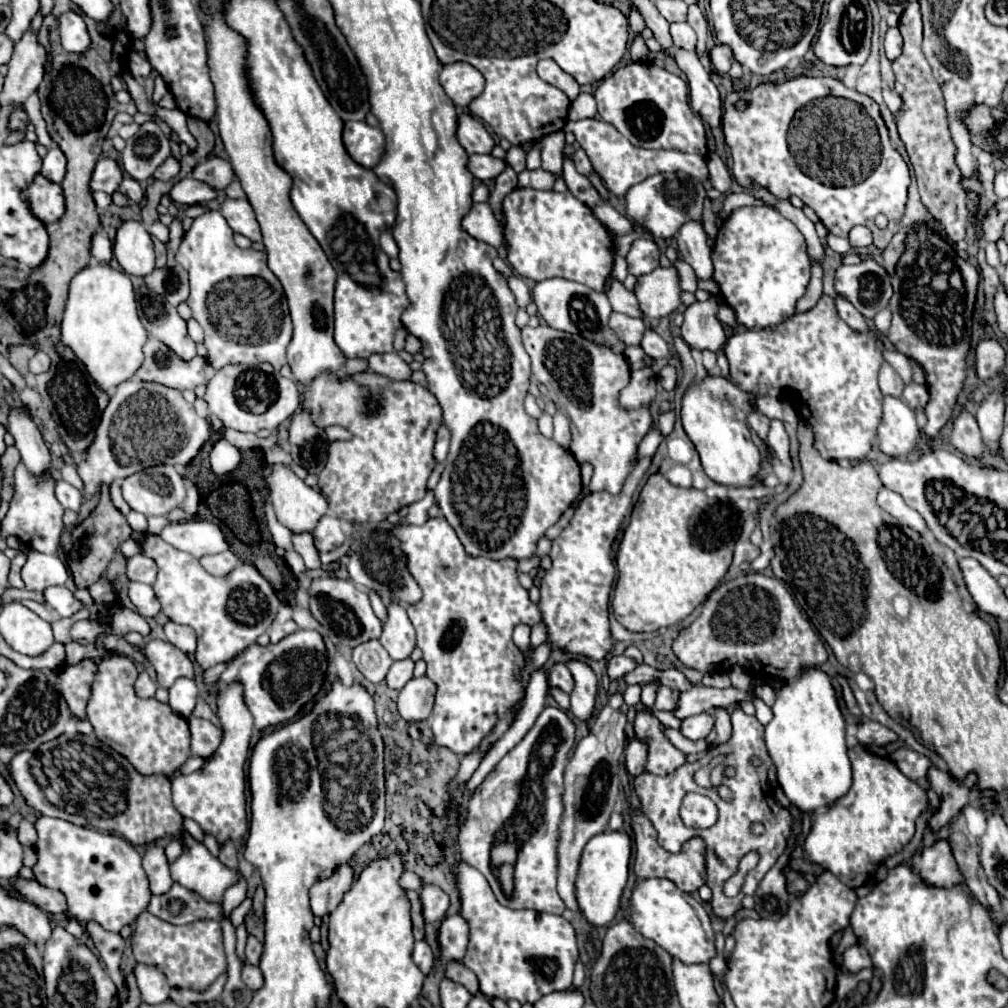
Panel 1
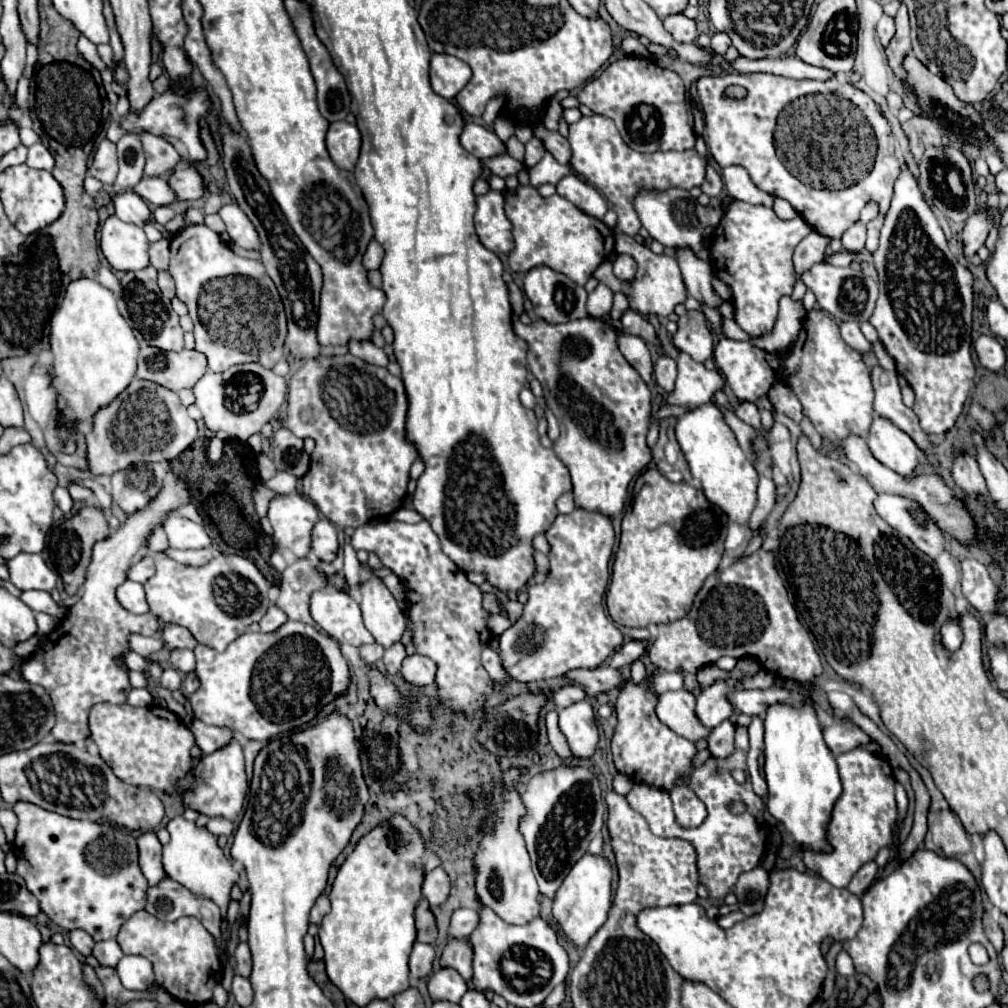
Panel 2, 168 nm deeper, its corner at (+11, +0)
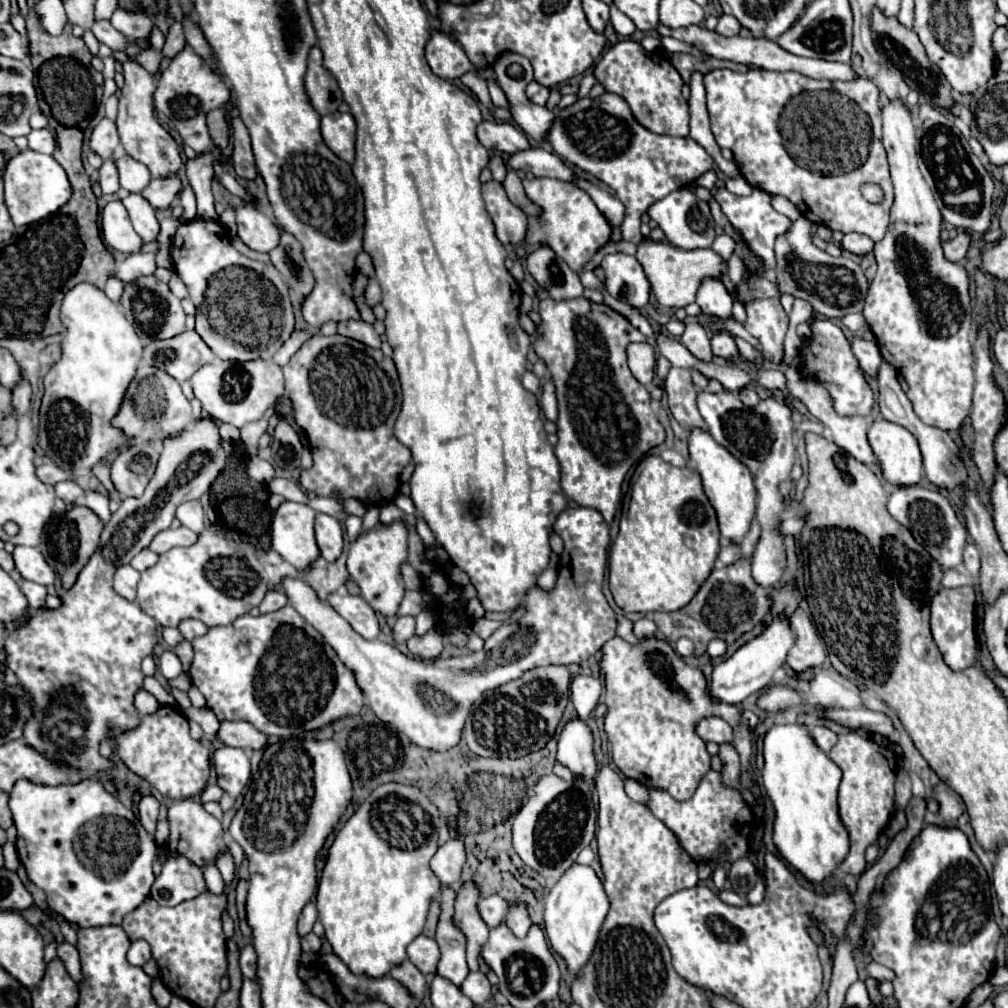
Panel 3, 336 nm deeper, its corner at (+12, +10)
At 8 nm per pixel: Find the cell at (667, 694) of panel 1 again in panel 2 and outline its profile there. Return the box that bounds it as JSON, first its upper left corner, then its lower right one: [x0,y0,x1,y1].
[656,690,712,742]

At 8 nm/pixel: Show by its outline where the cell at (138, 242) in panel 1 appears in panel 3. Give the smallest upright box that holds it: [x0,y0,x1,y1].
[101,200,143,254]

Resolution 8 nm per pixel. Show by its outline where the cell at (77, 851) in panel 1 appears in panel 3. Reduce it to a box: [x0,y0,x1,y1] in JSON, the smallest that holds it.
[9,780,155,928]

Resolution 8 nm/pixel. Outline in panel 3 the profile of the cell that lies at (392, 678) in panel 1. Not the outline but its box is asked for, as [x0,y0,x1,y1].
[393,616,415,644]

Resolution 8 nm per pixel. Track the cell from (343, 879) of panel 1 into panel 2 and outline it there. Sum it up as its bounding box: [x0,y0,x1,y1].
[310,896,330,924]

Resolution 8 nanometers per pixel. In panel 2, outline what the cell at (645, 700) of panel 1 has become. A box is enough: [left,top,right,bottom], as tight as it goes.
[652,670,684,694]

